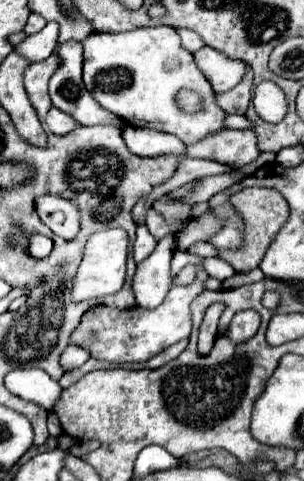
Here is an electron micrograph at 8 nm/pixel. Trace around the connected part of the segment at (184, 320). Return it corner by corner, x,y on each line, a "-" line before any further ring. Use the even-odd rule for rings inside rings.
175,250
171,260
172,275
179,273
179,270
185,268
187,264
193,264
197,268
195,280
187,286
173,286
161,306
157,306
153,310
145,310
141,306
133,306
133,308
93,306
83,314
79,326
71,334
69,344
87,348
91,358
123,364
123,362
145,362
145,360
157,356
159,352
163,352
165,348
169,348
171,344
175,344
183,338
189,338
189,332
191,332
189,304
195,296
199,296
205,290
203,282
207,280
207,274
201,266
199,256

